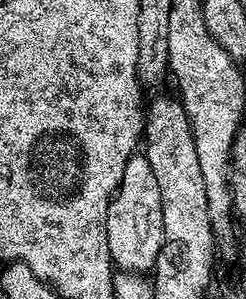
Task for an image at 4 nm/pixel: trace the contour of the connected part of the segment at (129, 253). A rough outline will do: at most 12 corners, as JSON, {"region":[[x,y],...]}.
{"region":[[146,153],[125,164],[107,239],[120,271],[154,271],[163,243]]}

